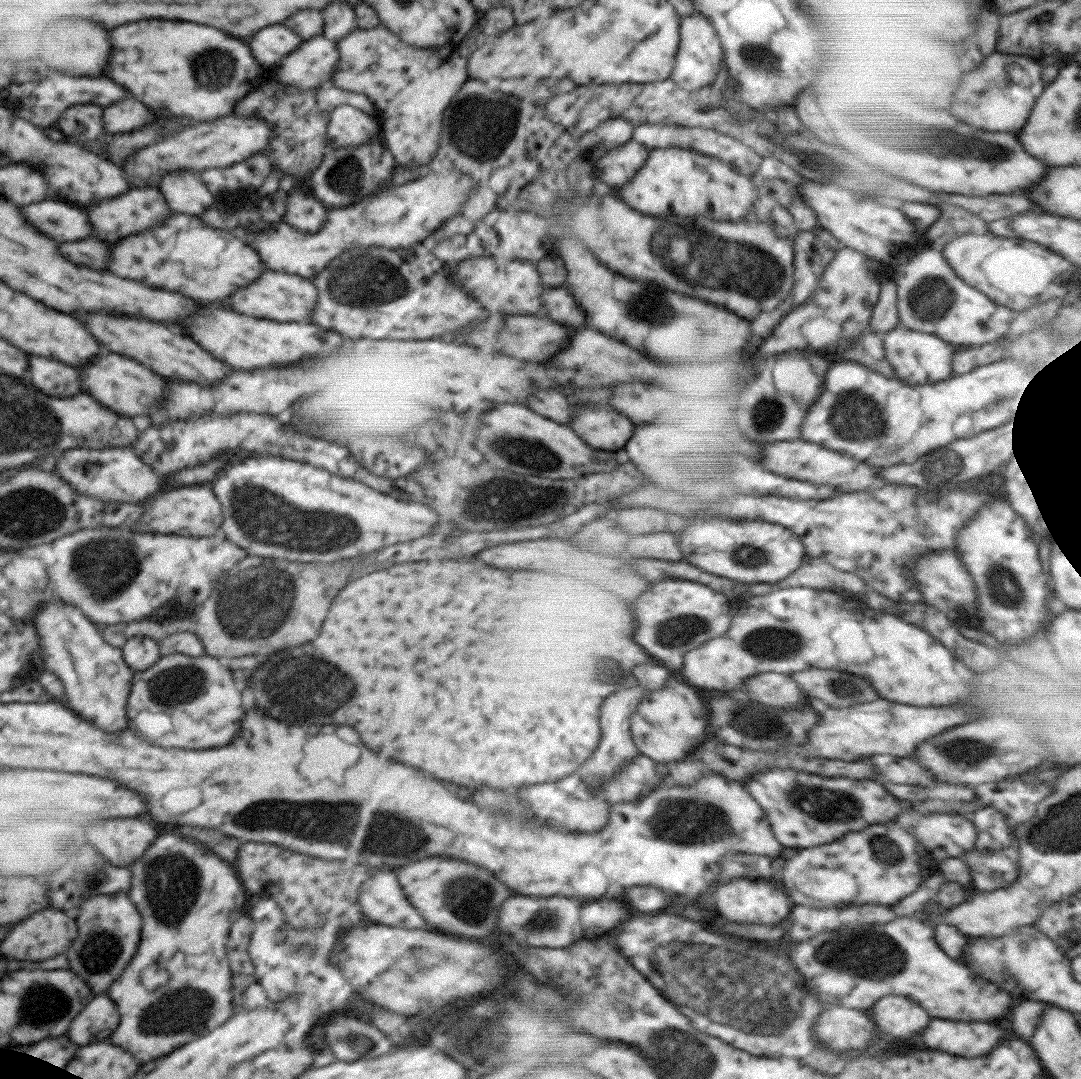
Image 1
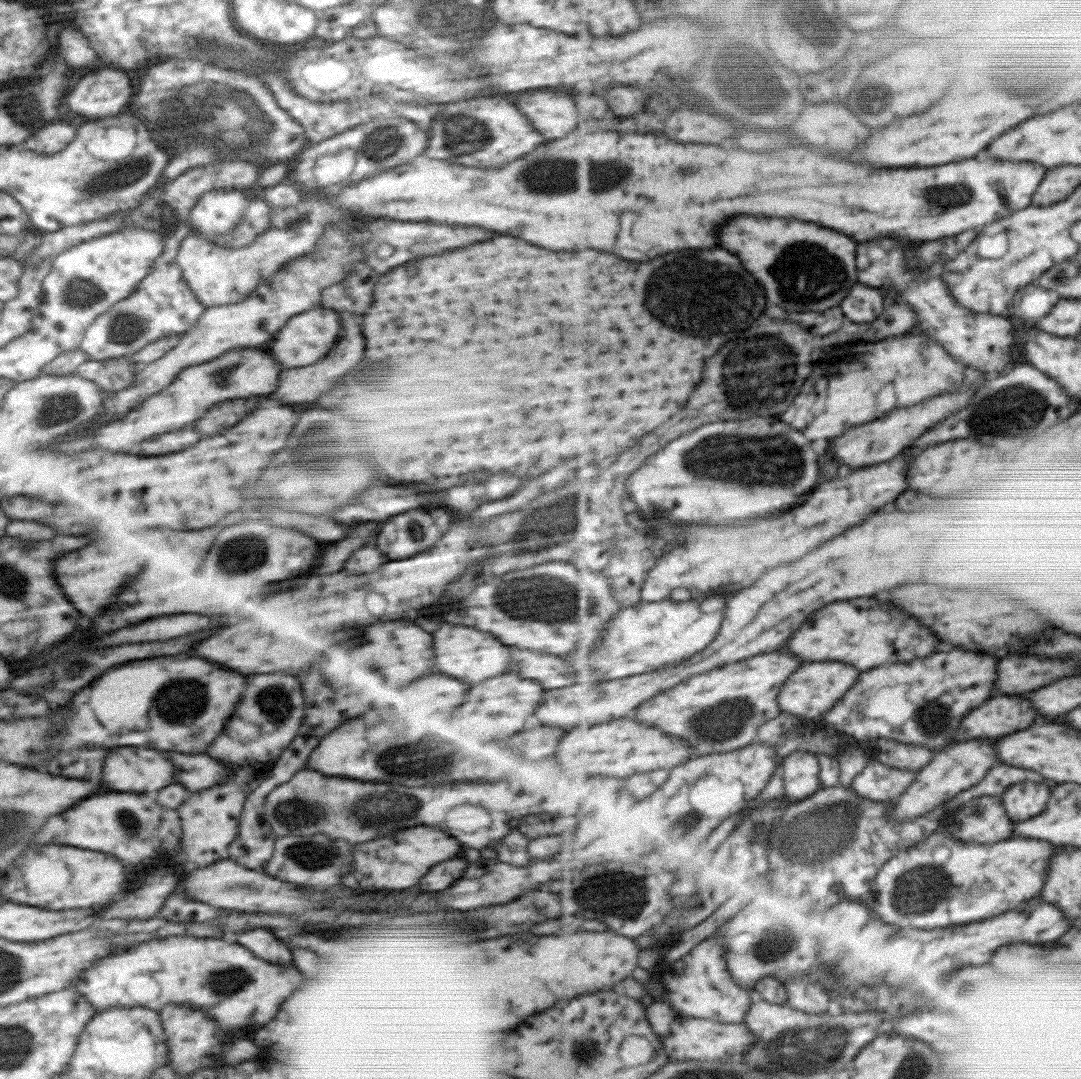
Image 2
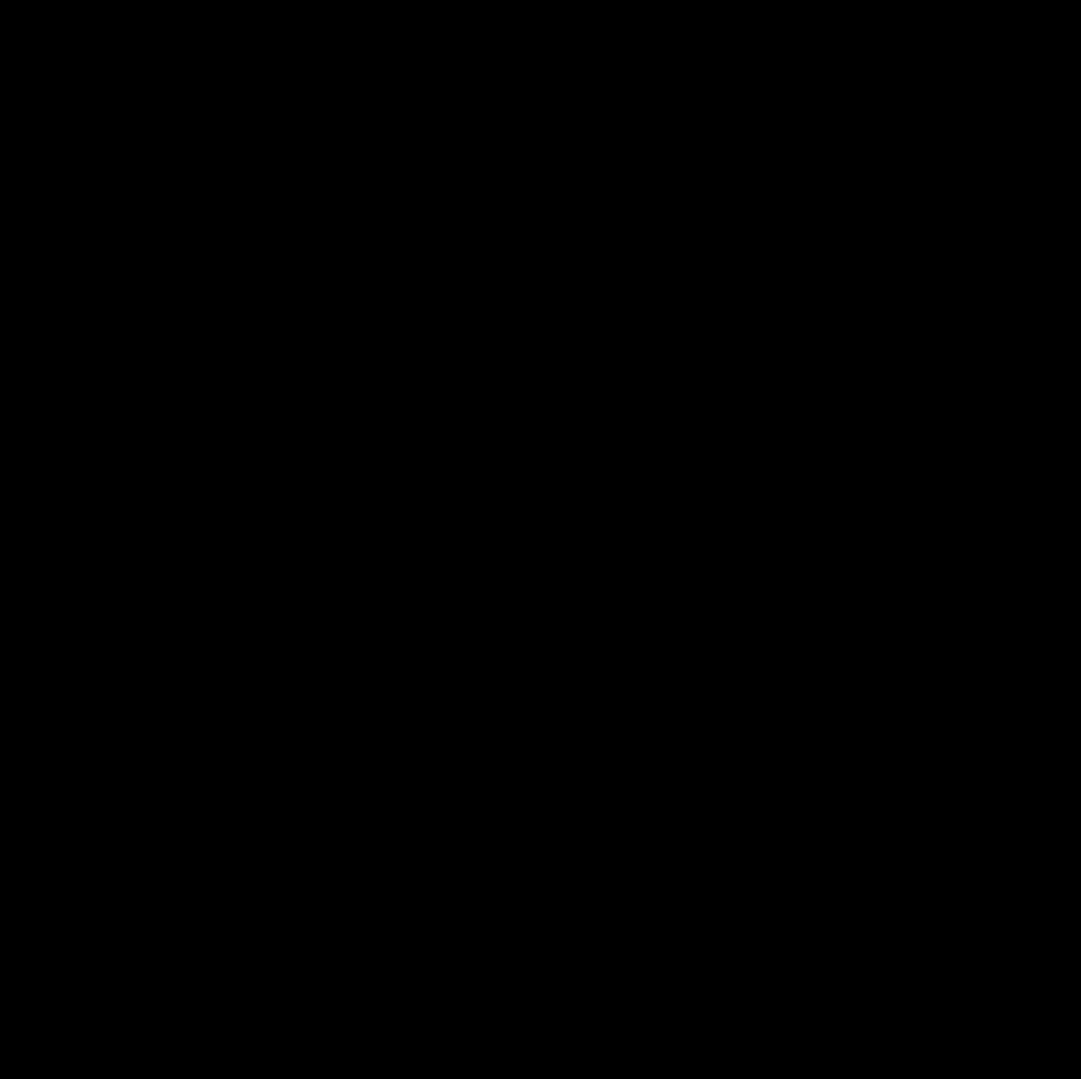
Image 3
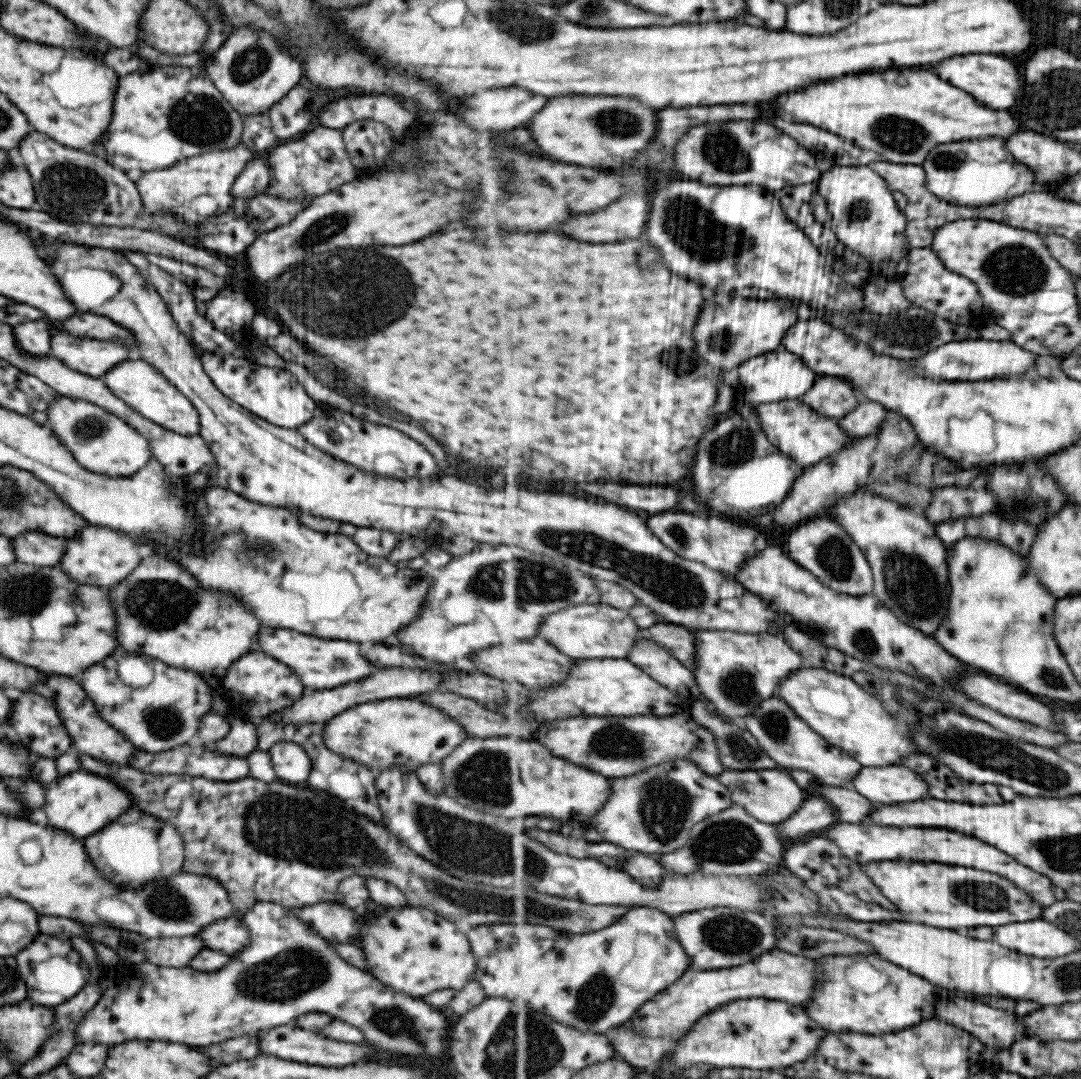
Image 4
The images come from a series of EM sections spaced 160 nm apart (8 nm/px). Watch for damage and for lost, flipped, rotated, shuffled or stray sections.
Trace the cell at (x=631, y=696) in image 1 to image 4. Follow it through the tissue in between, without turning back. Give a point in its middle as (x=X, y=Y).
(x=766, y=378)

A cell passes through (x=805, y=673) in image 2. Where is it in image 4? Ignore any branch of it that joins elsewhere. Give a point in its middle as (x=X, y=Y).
(x=261, y=686)

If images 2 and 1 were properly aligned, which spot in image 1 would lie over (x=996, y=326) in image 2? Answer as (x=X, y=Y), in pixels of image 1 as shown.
(x=21, y=602)

